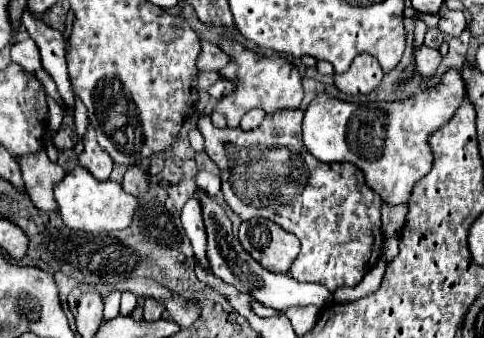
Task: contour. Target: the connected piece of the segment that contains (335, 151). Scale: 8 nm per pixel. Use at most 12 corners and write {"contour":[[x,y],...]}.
{"contour":[[455,69],[397,103],[321,93],[303,145],[353,163],[383,201],[407,203],[433,163],[427,137],[465,95]]}

